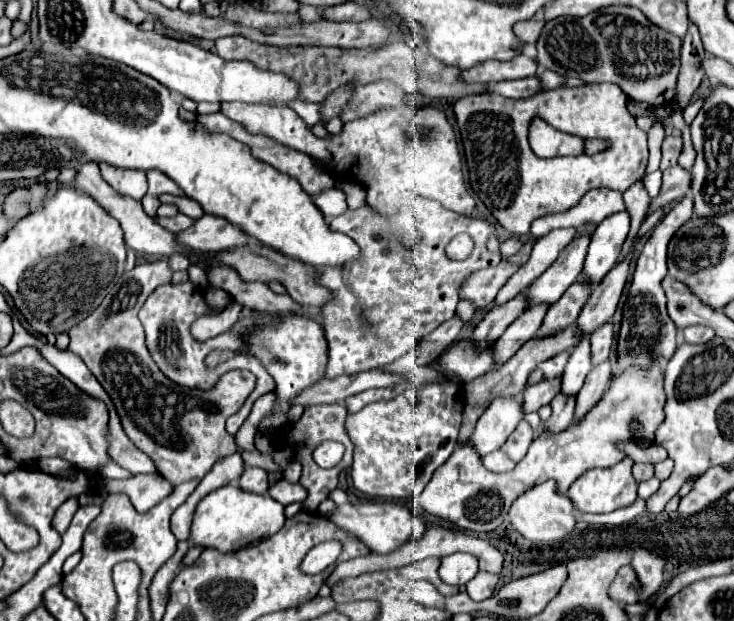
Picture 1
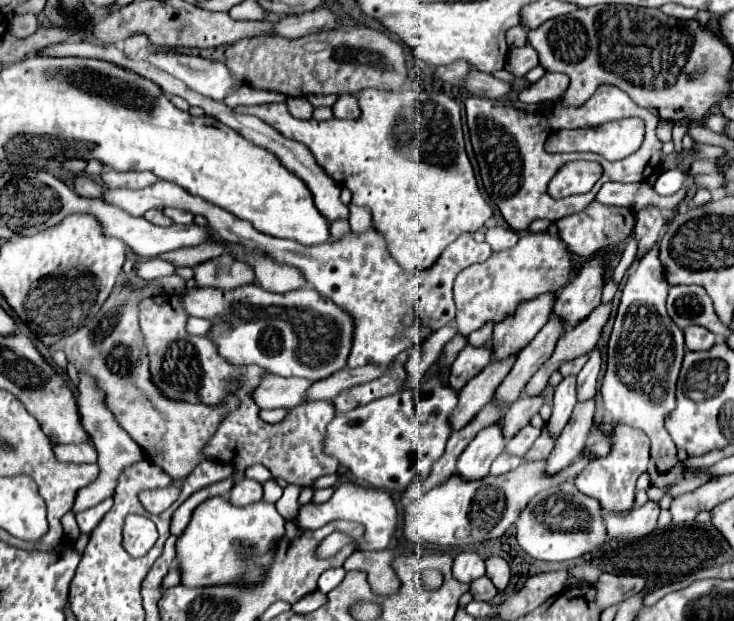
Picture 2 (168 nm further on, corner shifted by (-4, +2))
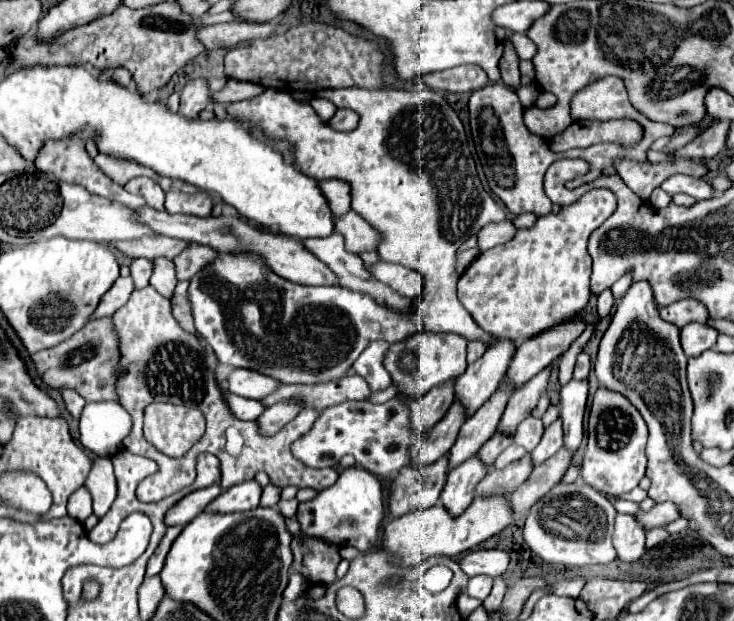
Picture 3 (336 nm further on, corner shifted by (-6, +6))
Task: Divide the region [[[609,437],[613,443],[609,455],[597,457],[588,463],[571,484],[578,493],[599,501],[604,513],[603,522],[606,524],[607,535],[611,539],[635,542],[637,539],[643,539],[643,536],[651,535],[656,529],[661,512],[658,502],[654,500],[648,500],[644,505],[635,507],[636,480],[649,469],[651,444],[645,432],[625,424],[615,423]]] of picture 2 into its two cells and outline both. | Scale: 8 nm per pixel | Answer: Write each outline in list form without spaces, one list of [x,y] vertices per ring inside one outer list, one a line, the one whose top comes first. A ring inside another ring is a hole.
[[[615,423],[609,437],[613,443],[609,455],[588,463],[571,484],[578,493],[599,501],[603,512],[630,512],[635,508],[636,480],[649,469],[651,444],[645,432],[625,424]]]
[[[648,500],[644,505],[635,507],[630,512],[603,512],[607,535],[611,539],[621,539],[622,542],[643,539],[643,536],[651,535],[656,529],[660,510],[658,502]]]

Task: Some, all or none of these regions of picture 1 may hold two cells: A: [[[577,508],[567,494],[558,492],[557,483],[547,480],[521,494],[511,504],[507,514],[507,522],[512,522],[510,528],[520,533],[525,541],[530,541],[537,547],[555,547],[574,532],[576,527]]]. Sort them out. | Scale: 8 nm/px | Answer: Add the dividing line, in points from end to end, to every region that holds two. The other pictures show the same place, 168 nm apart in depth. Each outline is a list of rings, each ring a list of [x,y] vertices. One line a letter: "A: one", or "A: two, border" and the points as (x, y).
A: one

